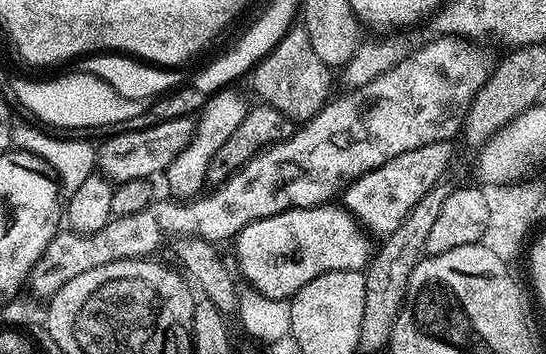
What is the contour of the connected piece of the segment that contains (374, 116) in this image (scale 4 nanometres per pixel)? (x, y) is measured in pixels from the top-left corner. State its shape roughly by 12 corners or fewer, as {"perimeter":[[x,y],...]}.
{"perimeter":[[439,35],[214,189],[59,231],[49,298],[180,235],[331,203],[466,123],[496,56]]}

